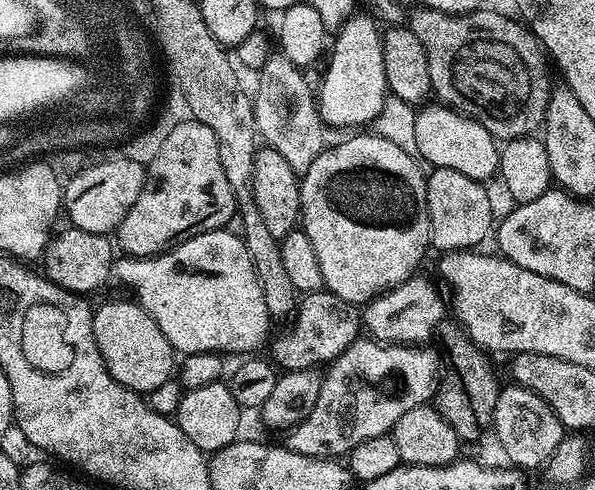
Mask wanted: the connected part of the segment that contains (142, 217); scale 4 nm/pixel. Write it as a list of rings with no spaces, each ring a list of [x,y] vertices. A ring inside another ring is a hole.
[[[180,123],[157,146],[156,156],[146,167],[144,188],[130,213],[114,232],[119,250],[128,257],[150,259],[171,251],[179,243],[204,231],[224,229],[238,211],[236,198],[218,161],[218,141],[206,125]]]

